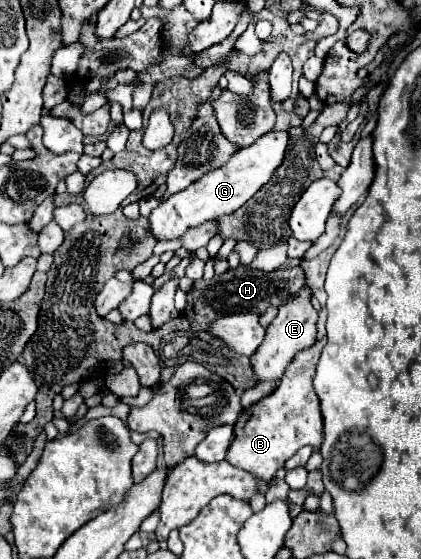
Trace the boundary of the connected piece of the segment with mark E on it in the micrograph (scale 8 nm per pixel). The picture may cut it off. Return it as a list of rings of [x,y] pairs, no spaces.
[[[302,288],[298,296],[294,296],[292,300],[288,300],[286,304],[282,304],[282,308],[278,308],[278,316],[266,328],[264,342],[258,346],[258,352],[254,352],[254,356],[250,356],[252,372],[254,372],[254,376],[256,376],[258,382],[280,380],[282,374],[286,372],[284,368],[288,368],[292,364],[294,356],[298,352],[310,348],[316,342],[318,312],[312,308],[310,296],[312,296],[312,290],[310,288]]]

